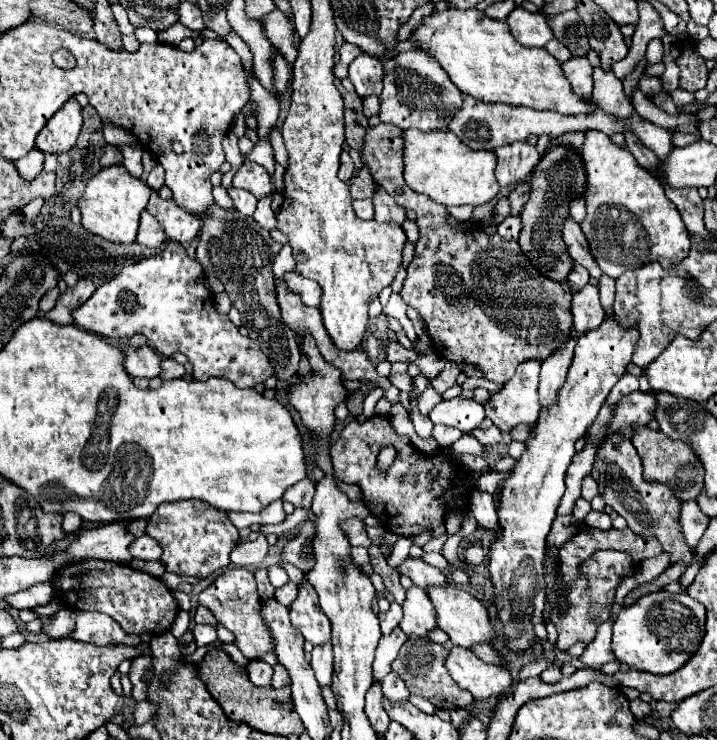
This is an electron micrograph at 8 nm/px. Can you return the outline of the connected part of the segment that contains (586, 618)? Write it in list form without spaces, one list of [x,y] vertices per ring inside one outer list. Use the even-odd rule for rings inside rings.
[[[602,550],[596,552],[590,560],[586,560],[584,564],[580,564],[580,578],[570,586],[570,594],[568,594],[568,610],[564,618],[558,618],[558,608],[554,608],[552,612],[552,622],[558,630],[558,648],[560,650],[568,650],[572,644],[586,642],[590,644],[596,636],[596,618],[604,608],[610,608],[614,602],[614,594],[618,584],[632,576],[636,572],[636,568],[632,568],[632,560],[630,556],[626,556],[626,552],[614,552],[614,550]]]

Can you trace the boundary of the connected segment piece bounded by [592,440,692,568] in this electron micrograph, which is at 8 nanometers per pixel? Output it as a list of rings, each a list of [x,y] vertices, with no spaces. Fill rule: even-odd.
[[[606,440],[606,448],[602,448],[594,460],[592,476],[598,482],[604,502],[628,522],[628,528],[634,534],[654,536],[662,544],[664,552],[670,554],[668,566],[684,564],[688,568],[692,564],[692,548],[686,544],[680,528],[680,500],[668,484],[658,484],[644,478],[640,456],[630,440]]]

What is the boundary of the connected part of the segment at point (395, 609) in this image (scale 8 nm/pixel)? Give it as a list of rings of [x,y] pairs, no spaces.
[[[392,602],[392,604],[390,604],[390,610],[384,612],[384,614],[380,612],[378,618],[380,618],[382,634],[390,634],[390,632],[400,624],[400,620],[402,620],[402,606],[396,604],[396,602]]]

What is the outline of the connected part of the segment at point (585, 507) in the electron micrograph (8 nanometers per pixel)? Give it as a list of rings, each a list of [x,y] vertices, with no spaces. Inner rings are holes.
[[[582,496],[576,500],[576,504],[574,504],[574,512],[572,512],[572,516],[576,518],[576,520],[584,520],[586,518],[586,514],[592,510],[592,506],[590,506],[590,502],[588,500],[584,500]]]

